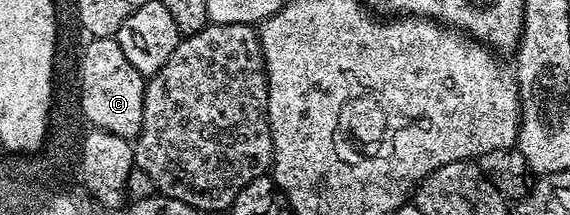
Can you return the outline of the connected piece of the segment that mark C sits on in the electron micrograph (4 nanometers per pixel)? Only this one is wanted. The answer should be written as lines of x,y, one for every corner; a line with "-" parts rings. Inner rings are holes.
89,38
83,44
82,50
79,52
78,67
80,65
80,86
78,92
80,95
80,113
85,120
87,118
92,122
93,128
109,131
118,137
132,141
140,132
142,125
142,105
144,104
144,84
145,76
138,73
138,69
134,69
134,65
130,65
130,61
126,61
126,53
122,53
122,49
116,44
115,38
97,39

